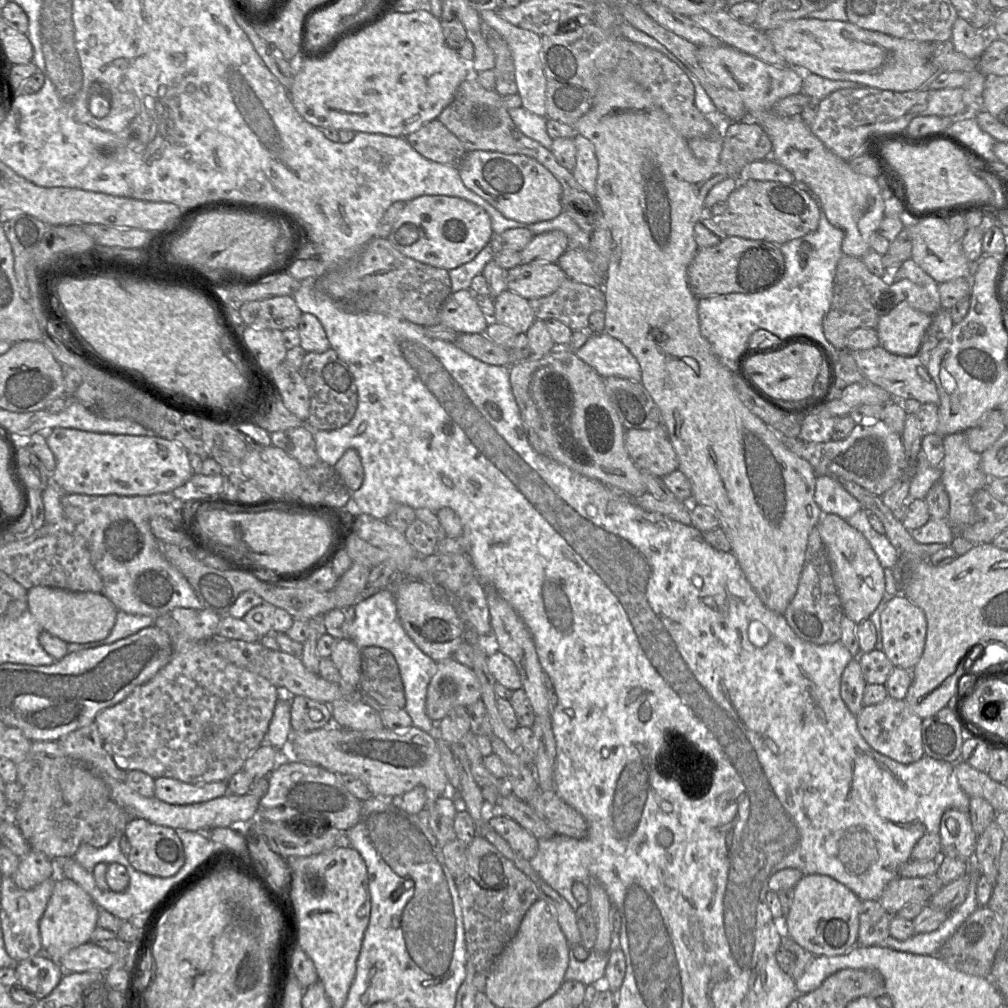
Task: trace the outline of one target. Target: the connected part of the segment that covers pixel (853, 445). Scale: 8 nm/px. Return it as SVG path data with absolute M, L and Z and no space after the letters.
M881 420L872 424L857 424L842 440L823 443L783 438L784 445L812 466L816 476L831 476L838 480L855 482L872 494L882 496L908 472L908 461L901 435L894 433Z

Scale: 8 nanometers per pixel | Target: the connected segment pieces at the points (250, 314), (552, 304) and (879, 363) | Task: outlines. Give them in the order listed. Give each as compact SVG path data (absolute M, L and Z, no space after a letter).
M275 296L239 303L238 310L246 326L281 331L297 328L302 316L293 296Z
M565 279L559 288L549 296L528 300L535 319L556 319L573 332L588 330L589 316L596 311L605 311L605 295L602 286L592 287L583 283Z
M880 345L868 350L851 352L865 380L886 390L892 396L892 399L915 399L921 404L939 404L936 384L918 355L901 356L892 354Z

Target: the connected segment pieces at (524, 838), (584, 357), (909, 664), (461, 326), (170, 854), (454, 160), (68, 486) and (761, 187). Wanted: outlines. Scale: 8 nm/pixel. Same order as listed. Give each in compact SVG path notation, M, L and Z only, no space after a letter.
M487 815L488 824L510 847L526 860L531 860L538 851L539 841L514 820L505 816Z
M603 332L591 334L575 355L603 379L620 377L641 384L641 367L636 358L618 339Z
M903 594L893 596L880 615L882 651L894 667L912 670L924 650L927 621L924 612Z
M471 289L451 293L443 304L439 314L440 324L443 324L459 334L483 334L491 322L481 311Z
M131 817L123 828L129 842L128 861L136 870L151 876L171 877L184 865L182 842L175 829L154 824L141 817Z
M437 119L405 138L423 157L442 164L459 166L467 153L462 142Z
M71 428L46 433L56 468L51 479L62 493L149 496L172 492L193 476L189 452L179 443L158 436L113 435Z
M749 180L739 183L726 202L726 211L716 219L728 236L763 240L776 245L815 231L820 218L816 202L795 183Z

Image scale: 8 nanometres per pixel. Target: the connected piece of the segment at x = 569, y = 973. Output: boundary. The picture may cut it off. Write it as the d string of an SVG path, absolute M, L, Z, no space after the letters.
M589 950L589 956L584 961L578 961L569 951L569 963L564 975L565 981L579 981L590 985L605 978L605 969L608 963L608 954Z

